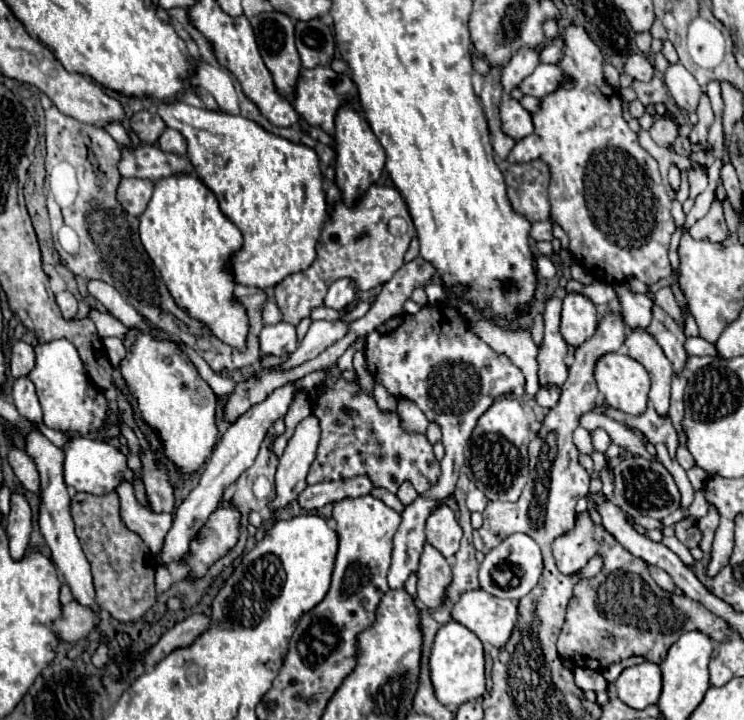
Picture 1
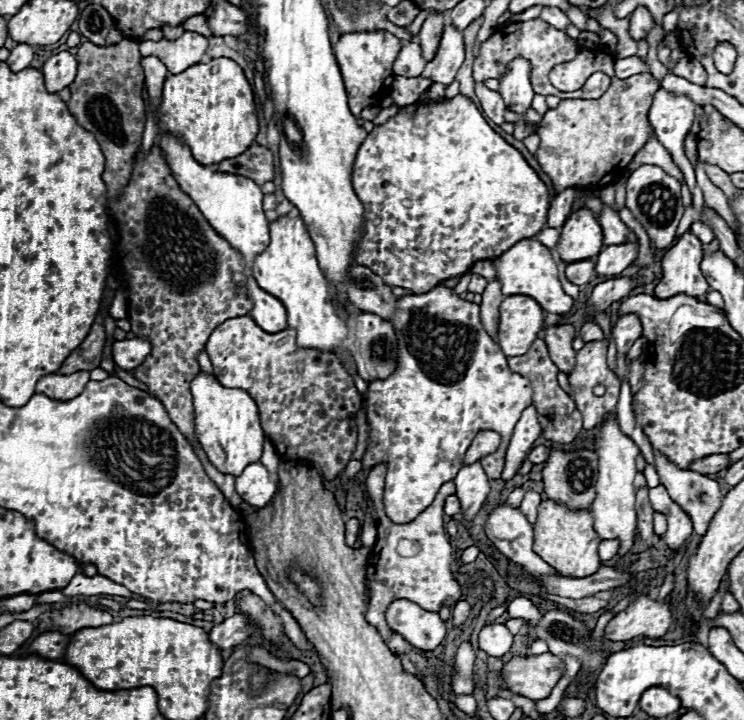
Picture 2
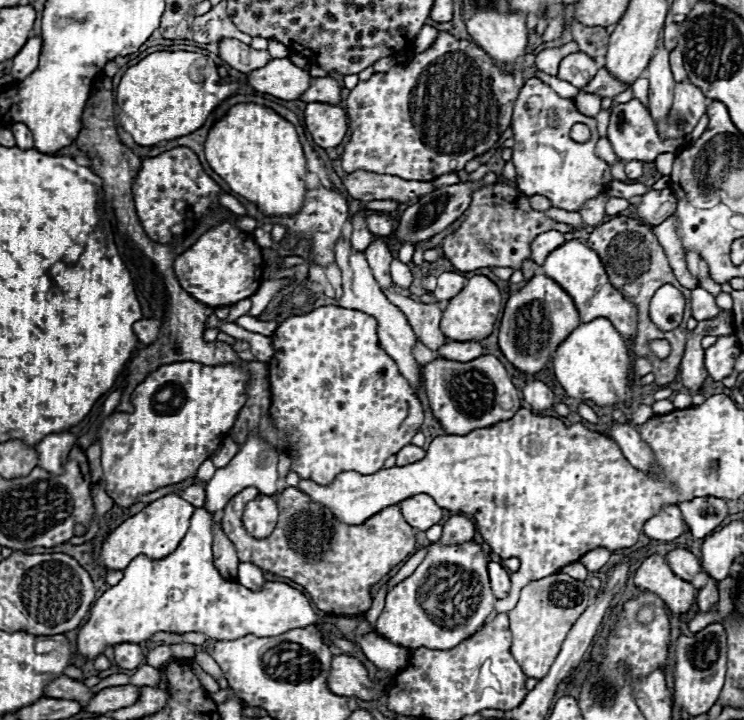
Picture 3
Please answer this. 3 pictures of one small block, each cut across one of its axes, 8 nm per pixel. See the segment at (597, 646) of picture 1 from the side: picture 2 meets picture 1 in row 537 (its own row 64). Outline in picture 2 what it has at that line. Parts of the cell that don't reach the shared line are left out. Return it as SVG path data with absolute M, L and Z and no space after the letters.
M594 50L594 64L598 64L598 68L602 68L602 72L612 78L610 88L596 100L580 100L580 104L558 104L554 110L548 110L544 114L544 120L536 130L536 134L540 136L536 160L552 180L556 192L562 192L562 188L570 186L606 186L610 182L616 182L652 134L652 128L648 124L648 110L652 104L652 96L658 90L656 78L644 72L640 74L640 78L620 80L614 76L614 58L598 56L598 50Z

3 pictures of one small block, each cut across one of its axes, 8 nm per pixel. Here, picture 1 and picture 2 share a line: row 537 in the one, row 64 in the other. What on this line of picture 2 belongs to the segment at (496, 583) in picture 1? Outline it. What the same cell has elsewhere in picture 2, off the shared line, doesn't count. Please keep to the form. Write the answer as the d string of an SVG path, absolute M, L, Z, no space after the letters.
M516 58L508 64L508 72L500 78L500 94L506 106L516 112L524 114L534 98L534 90L530 86L530 64L524 58Z

